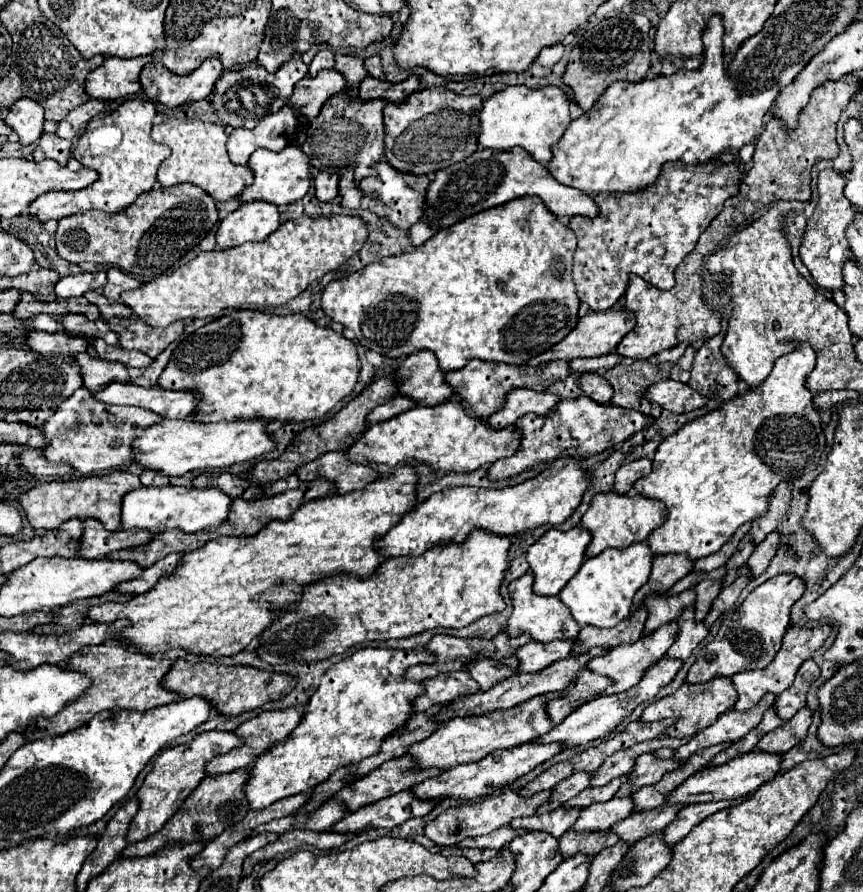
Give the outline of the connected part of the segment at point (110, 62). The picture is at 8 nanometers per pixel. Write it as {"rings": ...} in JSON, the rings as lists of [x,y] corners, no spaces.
{"rings":[[[106,57],[104,63],[86,77],[86,93],[90,97],[106,101],[134,95],[142,89],[138,81],[140,69],[150,61],[152,61],[150,57],[134,57],[134,59]]]}

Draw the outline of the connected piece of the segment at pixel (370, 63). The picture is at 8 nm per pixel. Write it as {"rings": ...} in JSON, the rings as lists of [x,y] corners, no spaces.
{"rings":[[[378,55],[368,57],[368,59],[364,61],[364,65],[366,65],[366,71],[368,71],[370,77],[376,77],[376,79],[382,79],[382,77],[384,77],[382,65],[380,65],[380,57],[378,57]]]}

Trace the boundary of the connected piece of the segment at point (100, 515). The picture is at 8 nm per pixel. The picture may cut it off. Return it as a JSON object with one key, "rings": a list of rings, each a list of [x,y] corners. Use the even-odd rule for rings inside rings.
{"rings":[[[112,471],[106,475],[92,475],[92,477],[82,477],[74,481],[52,481],[52,483],[42,483],[32,487],[30,491],[18,495],[18,503],[24,509],[30,525],[34,529],[56,529],[60,523],[68,519],[86,519],[94,517],[98,519],[108,531],[118,531],[120,529],[120,509],[122,509],[122,497],[132,491],[142,487],[136,475],[130,475],[126,471]]]}

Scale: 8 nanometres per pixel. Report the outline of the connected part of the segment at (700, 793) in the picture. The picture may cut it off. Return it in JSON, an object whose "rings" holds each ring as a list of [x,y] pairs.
{"rings":[[[752,749],[748,753],[742,753],[740,757],[734,757],[728,763],[722,763],[718,767],[706,767],[700,773],[694,773],[688,781],[684,781],[670,797],[668,803],[706,803],[706,801],[722,801],[722,799],[736,799],[748,793],[754,793],[760,785],[772,781],[780,771],[782,755],[776,753],[760,753],[758,749]]]}

